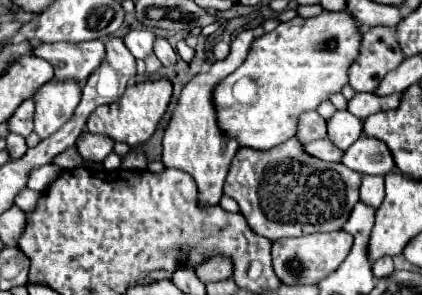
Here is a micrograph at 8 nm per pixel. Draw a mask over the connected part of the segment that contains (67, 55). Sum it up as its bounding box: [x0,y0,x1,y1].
[32,40,104,80]

